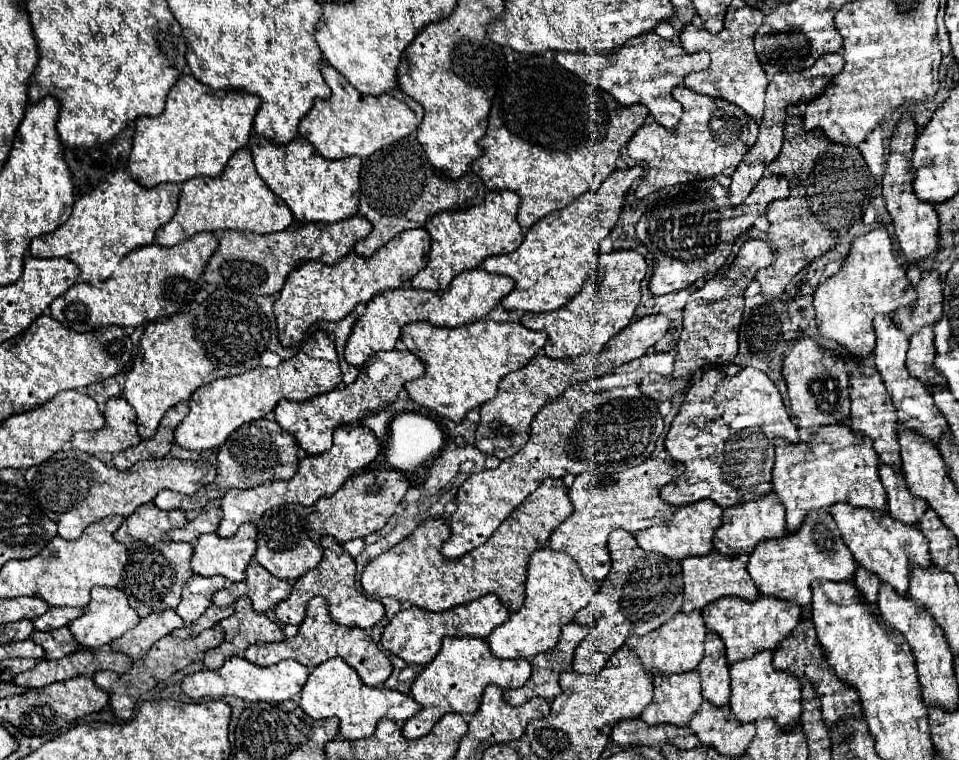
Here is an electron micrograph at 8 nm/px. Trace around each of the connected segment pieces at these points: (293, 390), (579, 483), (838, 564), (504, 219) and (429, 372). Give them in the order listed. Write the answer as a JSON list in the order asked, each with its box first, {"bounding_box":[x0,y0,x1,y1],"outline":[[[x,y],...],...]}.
[{"bounding_box":[175,331,343,451],"outline":[[[317,331],[303,343],[295,357],[281,361],[281,365],[275,369],[255,367],[251,371],[245,371],[243,375],[215,379],[199,387],[191,397],[191,411],[175,429],[175,443],[183,449],[193,451],[221,447],[235,427],[265,417],[269,411],[275,409],[279,399],[307,401],[315,395],[337,389],[341,381],[343,377],[339,369],[335,343],[325,331]]]},{"bounding_box":[549,459,685,581],"outline":[[[645,459],[641,465],[621,473],[601,475],[595,471],[579,473],[569,489],[575,511],[549,537],[549,547],[571,555],[591,581],[603,581],[611,569],[607,535],[615,529],[641,531],[659,521],[669,521],[673,507],[659,497],[659,489],[679,477],[685,470],[680,462]]]},{"bounding_box":[747,509,855,607],"outline":[[[825,509],[807,513],[799,531],[787,533],[783,539],[761,541],[759,545],[755,545],[747,563],[747,571],[755,581],[759,593],[795,601],[801,607],[811,603],[811,581],[851,581],[855,577],[855,567],[855,559],[851,557],[847,545],[843,545],[831,513]]]},{"bounding_box":[411,191,523,291],"outline":[[[489,191],[483,203],[463,209],[463,211],[443,211],[435,213],[425,229],[431,233],[431,251],[429,263],[423,271],[419,271],[411,283],[415,289],[439,291],[451,283],[455,275],[465,269],[479,267],[491,255],[503,255],[515,251],[523,241],[523,229],[517,223],[517,207],[519,195],[515,191]]]},{"bounding_box":[401,319,547,423],"outline":[[[489,319],[461,327],[437,327],[427,321],[415,321],[403,327],[401,341],[425,365],[425,375],[405,385],[409,397],[417,405],[461,423],[467,411],[479,409],[495,397],[497,385],[507,373],[527,365],[543,349],[547,335],[525,329],[521,323],[495,323]]]}]

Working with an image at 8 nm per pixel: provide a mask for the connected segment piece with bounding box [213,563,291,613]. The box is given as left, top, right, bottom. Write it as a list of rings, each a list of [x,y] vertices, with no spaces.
[[[251,563],[247,567],[247,579],[241,583],[227,585],[219,593],[213,595],[213,605],[217,607],[229,607],[239,597],[247,595],[253,601],[253,609],[259,613],[265,613],[267,609],[273,609],[277,603],[287,599],[291,593],[291,583],[273,577],[265,567],[259,563]]]

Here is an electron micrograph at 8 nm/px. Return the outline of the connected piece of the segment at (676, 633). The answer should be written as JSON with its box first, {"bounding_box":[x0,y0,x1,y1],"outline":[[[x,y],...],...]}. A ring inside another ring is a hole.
{"bounding_box":[627,609,707,675],"outline":[[[695,609],[691,613],[679,611],[665,625],[657,627],[651,633],[647,633],[643,637],[631,635],[631,639],[627,641],[627,647],[631,647],[637,653],[637,657],[643,661],[643,667],[649,675],[653,675],[653,673],[687,673],[687,671],[693,671],[699,665],[699,661],[703,659],[705,635],[707,635],[707,627],[703,623],[699,609]]]}

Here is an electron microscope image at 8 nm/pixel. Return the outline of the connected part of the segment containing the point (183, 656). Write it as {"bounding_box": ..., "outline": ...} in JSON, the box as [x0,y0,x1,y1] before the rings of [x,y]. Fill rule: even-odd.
{"bounding_box":[93,627,223,721],"outline":[[[211,627],[211,629],[203,631],[201,635],[197,635],[197,637],[193,637],[193,639],[175,639],[175,637],[167,635],[167,637],[159,639],[141,659],[137,659],[137,661],[133,663],[133,667],[131,667],[129,673],[117,675],[117,673],[111,673],[111,671],[99,671],[99,673],[93,677],[93,681],[95,681],[103,691],[109,693],[111,709],[113,709],[115,717],[127,721],[127,719],[131,719],[133,709],[135,709],[135,705],[137,705],[137,701],[139,701],[139,697],[141,697],[143,693],[151,691],[157,683],[169,679],[173,673],[177,673],[177,671],[181,671],[183,667],[187,667],[189,663],[197,661],[199,657],[203,657],[203,653],[207,653],[209,649],[215,649],[215,647],[221,645],[221,643],[223,643],[223,631],[221,631],[219,627]]]}

